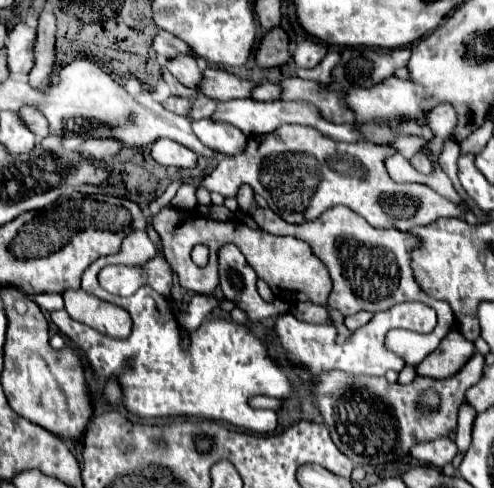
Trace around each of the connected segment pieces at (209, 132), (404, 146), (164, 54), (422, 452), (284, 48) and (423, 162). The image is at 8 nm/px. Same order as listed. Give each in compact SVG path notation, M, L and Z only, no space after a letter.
M203 118L203 120L193 122L193 132L205 146L213 148L215 152L219 152L223 156L241 154L247 146L247 136L239 128L235 128L227 122Z
M400 136L391 144L405 158L411 158L421 146L425 146L425 138L417 136Z
M163 30L157 34L157 38L153 42L153 48L155 48L155 52L159 54L161 60L175 58L177 54L189 54L189 56L195 58L195 54L189 50L189 46L183 40L179 40L177 36L173 36L169 32L163 32Z
M439 438L433 442L419 442L411 448L411 456L425 464L425 466L433 466L433 468L443 468L445 464L449 464L457 454L457 446L451 438Z
M273 28L261 40L261 46L257 52L257 64L261 68L273 68L273 66L287 64L289 60L291 60L289 36L283 28Z
M419 152L411 158L411 164L413 164L419 172L423 172L423 174L431 174L431 172L433 172L433 164L431 164L431 160L429 160L427 156L419 154Z

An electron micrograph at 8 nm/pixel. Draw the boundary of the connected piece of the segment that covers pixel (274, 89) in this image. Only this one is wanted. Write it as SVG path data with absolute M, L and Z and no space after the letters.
M266 83L253 89L252 99L257 101L275 101L281 96L281 87L278 84Z

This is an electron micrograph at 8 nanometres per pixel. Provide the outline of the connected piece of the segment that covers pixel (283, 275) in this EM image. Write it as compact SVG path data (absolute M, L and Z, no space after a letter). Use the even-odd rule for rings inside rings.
M171 206L161 208L153 216L153 228L159 234L163 242L163 254L169 262L171 270L179 276L179 284L185 290L197 292L197 294L211 294L219 286L219 272L217 272L217 252L225 244L235 244L243 252L248 264L255 270L255 274L269 284L273 294L287 302L315 302L323 304L327 302L327 296L331 292L331 278L325 270L323 262L313 254L311 246L307 242L297 240L293 236L273 236L263 230L253 230L243 222L227 220L217 222L209 218L187 218L183 210L175 210ZM195 244L205 244L209 248L209 264L205 268L199 268L191 260L191 250Z

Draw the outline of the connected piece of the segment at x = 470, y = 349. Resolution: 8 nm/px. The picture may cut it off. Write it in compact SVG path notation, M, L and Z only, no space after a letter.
M449 332L441 340L439 348L417 366L417 374L431 376L437 380L453 376L453 374L457 374L457 370L461 370L461 366L465 366L465 362L473 354L475 354L473 342L461 338L459 332Z

